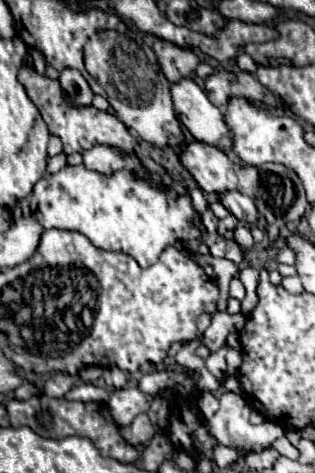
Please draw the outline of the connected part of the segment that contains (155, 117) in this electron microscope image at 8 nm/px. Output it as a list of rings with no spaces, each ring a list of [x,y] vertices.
[[[157,81],[149,107],[129,107],[121,101],[111,100],[111,106],[115,106],[115,115],[125,123],[125,127],[135,129],[141,139],[157,147],[175,147],[183,141],[183,133],[175,117],[170,86],[167,85],[167,81]]]

